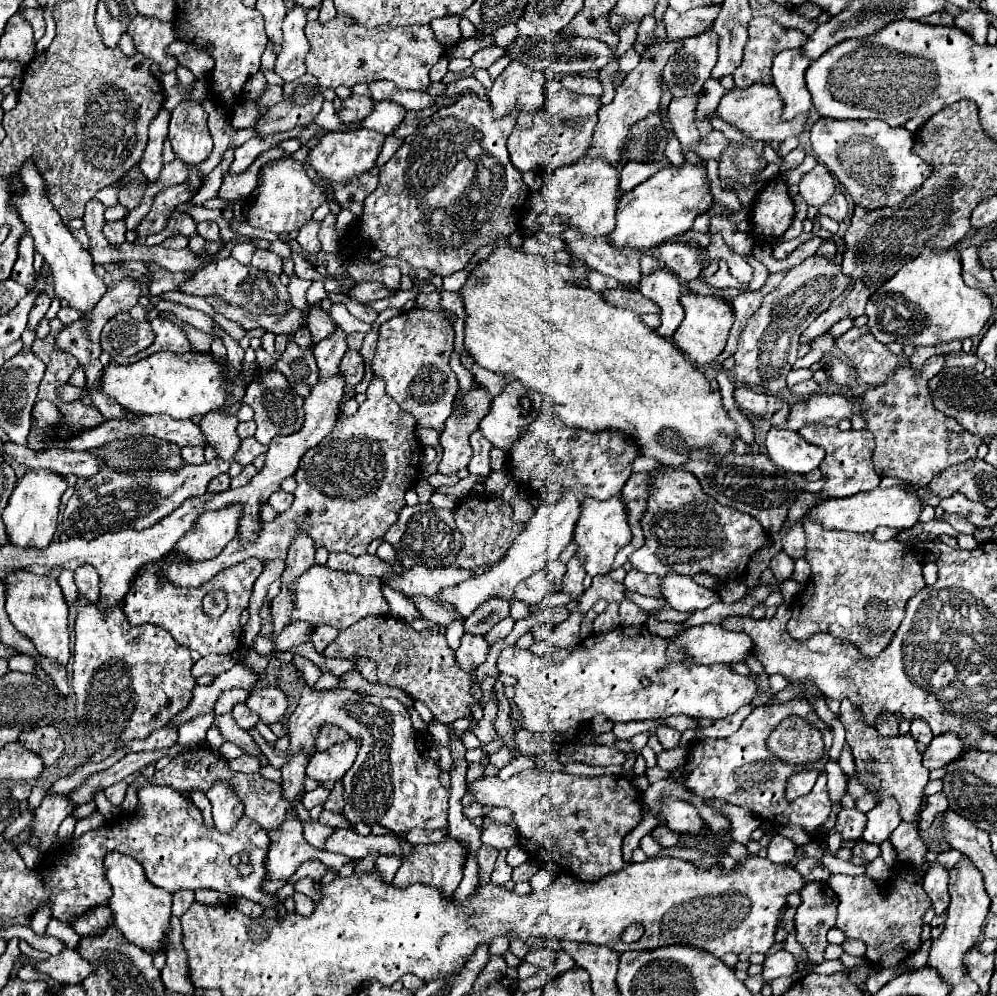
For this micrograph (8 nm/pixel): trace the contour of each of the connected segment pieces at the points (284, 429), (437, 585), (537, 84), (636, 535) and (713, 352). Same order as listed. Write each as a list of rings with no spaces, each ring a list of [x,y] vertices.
[[[271,369],[271,373],[263,373],[263,377],[259,377],[259,381],[253,381],[247,387],[247,395],[245,401],[247,405],[253,407],[255,411],[255,423],[257,423],[257,431],[255,431],[255,439],[263,445],[269,445],[273,437],[277,435],[291,435],[297,433],[303,427],[303,397],[299,397],[299,393],[295,393],[289,385],[289,381],[283,377],[281,371]]]
[[[413,567],[411,571],[403,571],[403,575],[393,573],[385,583],[397,589],[403,595],[427,595],[433,603],[437,603],[437,593],[445,587],[453,587],[473,573],[461,567],[445,567],[445,569],[427,569]]]
[[[513,61],[495,81],[489,91],[495,117],[505,117],[509,111],[537,113],[545,103],[545,73],[529,69]]]
[[[643,471],[643,473],[633,473],[631,479],[627,481],[627,485],[621,491],[621,499],[627,505],[627,515],[629,515],[629,525],[633,531],[633,539],[629,545],[625,545],[613,563],[613,569],[623,567],[629,561],[629,555],[633,551],[637,551],[645,537],[643,537],[643,529],[641,529],[641,517],[647,511],[647,485],[651,485],[651,473]]]
[[[699,293],[681,295],[679,301],[681,301],[683,309],[685,309],[685,319],[681,321],[681,325],[677,327],[677,331],[673,335],[677,347],[689,359],[693,359],[699,367],[713,363],[717,359],[717,355],[725,349],[729,329],[731,329],[731,325],[735,321],[735,315],[733,315],[731,305],[725,299],[721,299],[721,297],[715,297],[715,295],[699,295]]]

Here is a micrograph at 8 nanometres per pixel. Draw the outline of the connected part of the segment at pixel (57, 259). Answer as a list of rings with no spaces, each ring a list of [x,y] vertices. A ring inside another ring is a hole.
[[[27,161],[23,165],[19,179],[21,179],[21,183],[25,183],[25,193],[23,195],[13,195],[11,203],[15,205],[23,223],[27,225],[27,231],[35,239],[35,249],[45,257],[45,263],[47,263],[49,273],[51,273],[51,283],[55,287],[55,295],[59,299],[69,301],[69,307],[77,309],[81,313],[81,317],[85,317],[85,315],[91,313],[91,309],[105,295],[107,285],[103,283],[103,279],[99,279],[95,275],[91,255],[79,245],[79,241],[71,235],[71,231],[61,223],[59,213],[53,209],[51,201],[47,199],[43,179],[41,179],[37,167],[31,161]]]

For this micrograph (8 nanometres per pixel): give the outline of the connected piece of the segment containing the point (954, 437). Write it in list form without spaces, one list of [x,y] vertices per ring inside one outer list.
[[[933,355],[925,361],[919,375],[911,367],[911,363],[899,363],[895,373],[885,383],[881,383],[877,387],[869,387],[865,391],[863,405],[867,405],[869,409],[863,409],[861,417],[867,421],[867,429],[875,435],[873,465],[881,477],[897,477],[897,479],[903,479],[909,483],[929,485],[929,481],[935,475],[939,475],[943,469],[957,465],[957,463],[963,463],[967,459],[975,459],[977,447],[981,445],[981,439],[977,435],[967,433],[957,421],[949,419],[945,413],[941,413],[933,407],[933,401],[929,395],[929,379],[935,377],[943,369],[943,363],[945,363],[943,355]]]

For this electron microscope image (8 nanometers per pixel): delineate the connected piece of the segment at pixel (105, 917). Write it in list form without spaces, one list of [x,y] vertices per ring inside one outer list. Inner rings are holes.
[[[95,907],[91,911],[87,911],[85,915],[81,915],[71,927],[81,935],[81,937],[97,937],[99,933],[103,933],[103,929],[107,929],[107,925],[111,925],[111,909],[109,907]]]

